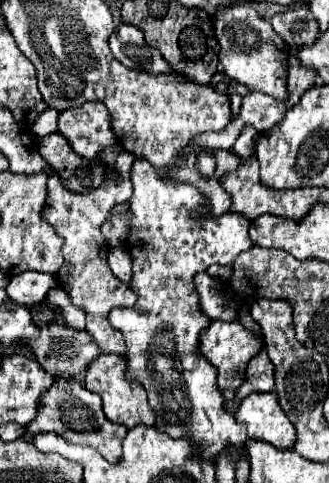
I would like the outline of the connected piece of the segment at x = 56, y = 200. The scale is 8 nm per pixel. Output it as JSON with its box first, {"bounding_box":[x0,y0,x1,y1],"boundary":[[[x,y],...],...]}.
{"bounding_box":[42,149,136,353],"boundary":[[[120,149],[120,155],[116,159],[116,175],[120,177],[118,181],[106,179],[102,187],[78,195],[62,185],[56,173],[48,177],[48,199],[42,209],[42,219],[54,227],[54,231],[64,239],[62,245],[62,255],[64,255],[64,265],[58,271],[58,283],[60,287],[70,295],[72,303],[82,307],[86,311],[86,331],[96,339],[96,343],[102,347],[104,353],[126,353],[126,343],[122,339],[122,333],[116,331],[110,321],[108,313],[114,307],[128,307],[136,303],[136,295],[128,283],[122,283],[120,279],[114,277],[106,263],[106,255],[110,245],[102,237],[102,225],[108,219],[108,213],[114,205],[124,203],[132,195],[130,187],[130,167],[134,163],[134,155],[130,155],[126,149]]]}

